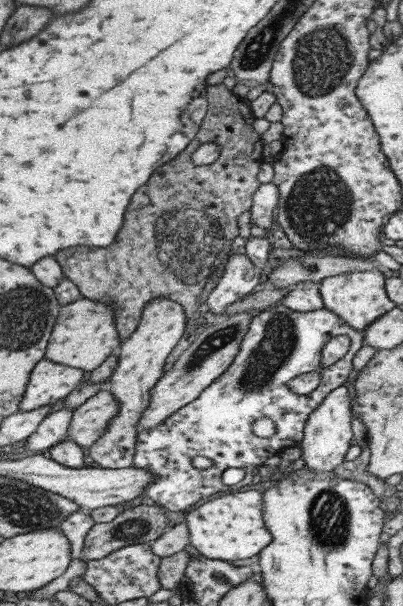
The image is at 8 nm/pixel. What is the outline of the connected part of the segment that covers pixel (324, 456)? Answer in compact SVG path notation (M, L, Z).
M341 385L325 395L319 406L307 416L302 440L299 443L303 451L304 467L313 473L332 471L343 460L347 448L351 445L350 406L348 388Z

